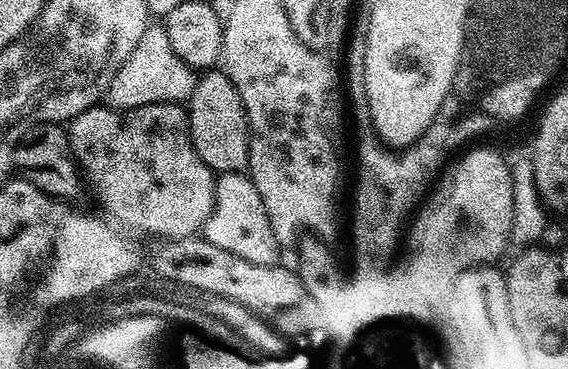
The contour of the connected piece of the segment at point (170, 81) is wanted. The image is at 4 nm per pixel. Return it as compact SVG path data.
M147 28L140 43L136 43L132 55L128 55L126 62L115 69L112 83L106 89L105 100L119 111L139 109L145 105L186 103L192 95L195 70L186 65L184 59L173 50L165 28L154 28Z

